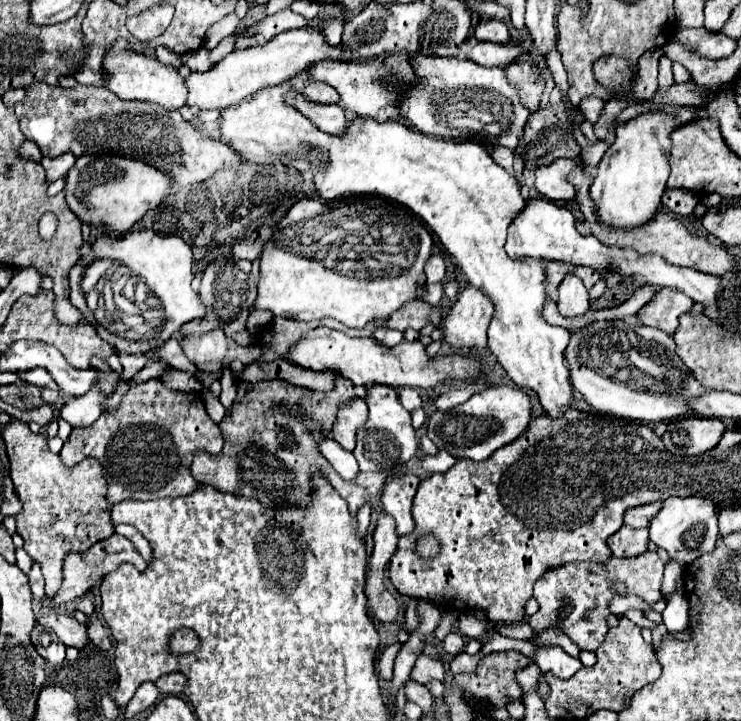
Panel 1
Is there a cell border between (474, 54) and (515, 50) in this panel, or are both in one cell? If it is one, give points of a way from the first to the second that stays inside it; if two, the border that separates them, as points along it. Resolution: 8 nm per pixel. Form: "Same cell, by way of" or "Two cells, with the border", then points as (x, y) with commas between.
Same cell, by way of (495, 55)

